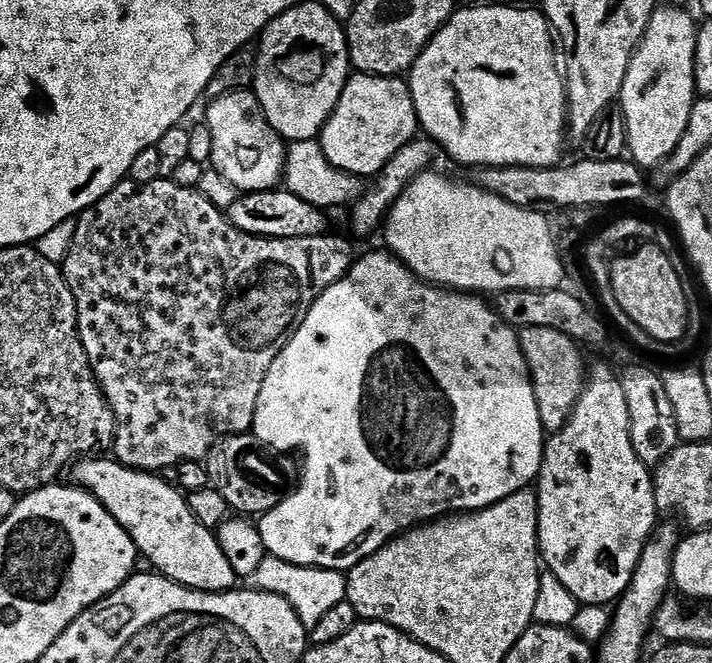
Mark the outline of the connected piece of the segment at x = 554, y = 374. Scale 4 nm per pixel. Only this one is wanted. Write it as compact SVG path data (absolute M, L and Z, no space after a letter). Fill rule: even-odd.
M546 326L521 328L518 335L545 433L562 430L584 389L586 363L584 364L584 356L580 353L581 345L558 330L546 330Z

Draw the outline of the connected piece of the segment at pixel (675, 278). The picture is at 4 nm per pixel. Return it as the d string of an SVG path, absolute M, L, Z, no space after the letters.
M644 244L629 256L617 255L612 265L614 298L618 298L620 311L630 314L650 338L672 346L688 332L688 296L684 293L684 280L672 265L669 253L655 244Z

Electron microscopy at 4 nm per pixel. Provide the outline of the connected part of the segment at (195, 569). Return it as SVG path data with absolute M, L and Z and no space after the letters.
M104 458L81 459L71 469L73 481L102 502L130 534L137 553L143 559L145 556L159 575L196 592L230 592L237 587L238 577L222 554L217 533L194 518L185 493L175 483L167 484L160 474L127 468L115 458L100 459Z

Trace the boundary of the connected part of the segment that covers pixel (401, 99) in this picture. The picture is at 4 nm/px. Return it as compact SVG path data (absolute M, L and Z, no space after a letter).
M363 74L349 75L344 84L342 94L330 114L330 118L324 124L324 129L318 137L326 158L338 170L349 172L361 178L375 177L402 150L406 142L416 139L418 135L418 121L416 107L412 101L412 89L409 88L407 79L394 76L365 76Z

